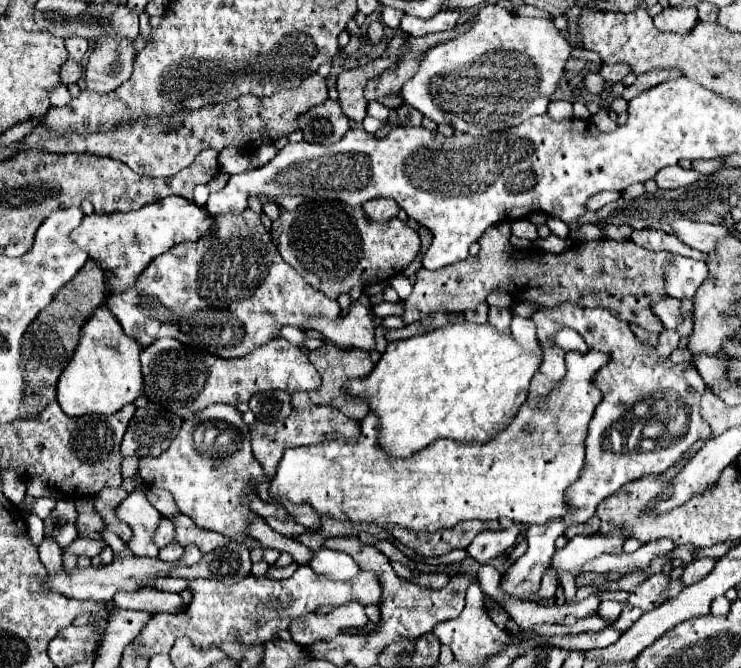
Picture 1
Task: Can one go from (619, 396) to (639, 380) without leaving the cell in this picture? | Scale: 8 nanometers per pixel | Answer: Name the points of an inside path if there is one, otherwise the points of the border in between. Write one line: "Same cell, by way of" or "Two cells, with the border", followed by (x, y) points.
Same cell, by way of (633, 394)

